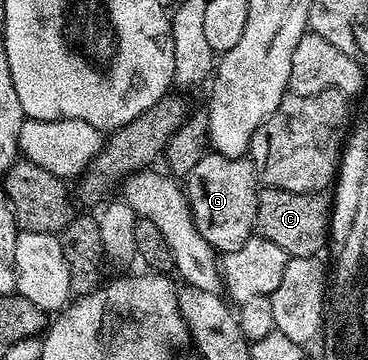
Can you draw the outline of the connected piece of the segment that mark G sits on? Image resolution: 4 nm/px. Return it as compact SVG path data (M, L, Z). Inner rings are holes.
M208 153L193 165L185 177L187 203L191 206L193 221L216 252L226 253L241 249L256 230L255 218L259 204L260 180L250 158L230 159L218 153Z

